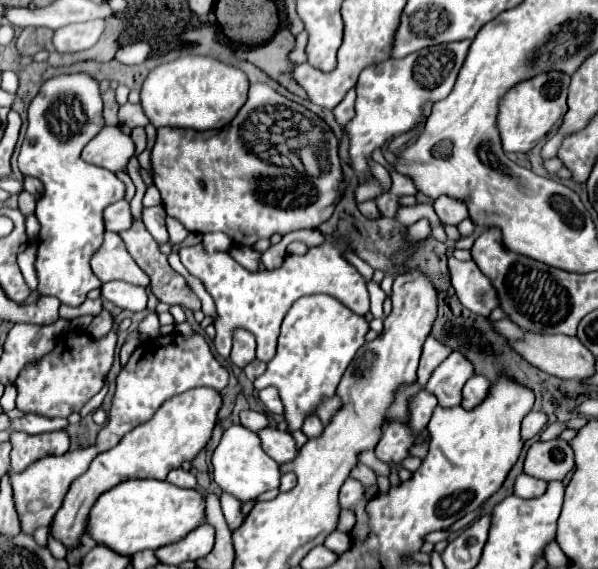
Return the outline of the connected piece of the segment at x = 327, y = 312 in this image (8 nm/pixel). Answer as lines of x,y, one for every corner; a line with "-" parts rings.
328,294
302,296
290,306
282,322
278,352
272,362
268,362
268,370
254,382
256,390
270,384
278,388
290,432
301,429
304,418
314,414
324,398
336,394
344,370
364,344
366,332
368,322

